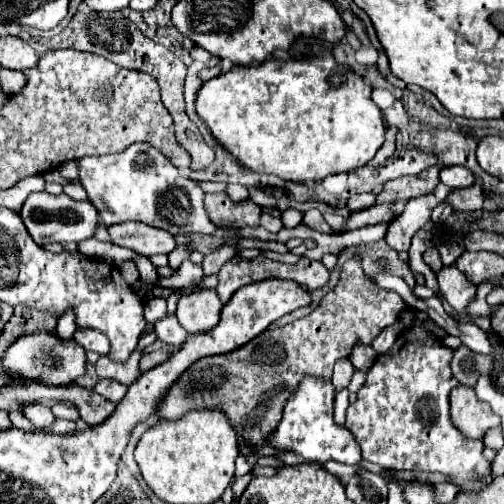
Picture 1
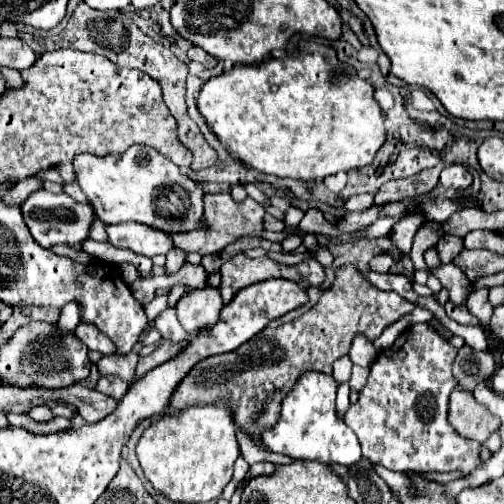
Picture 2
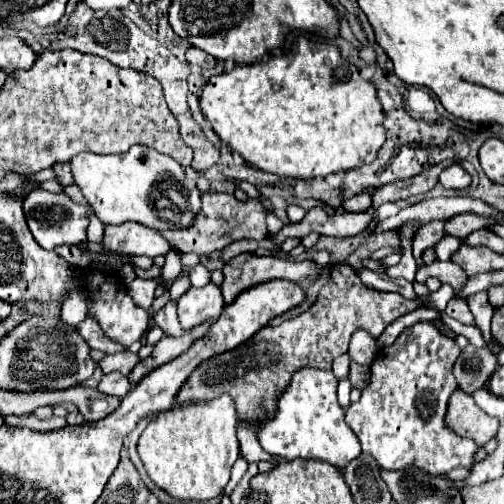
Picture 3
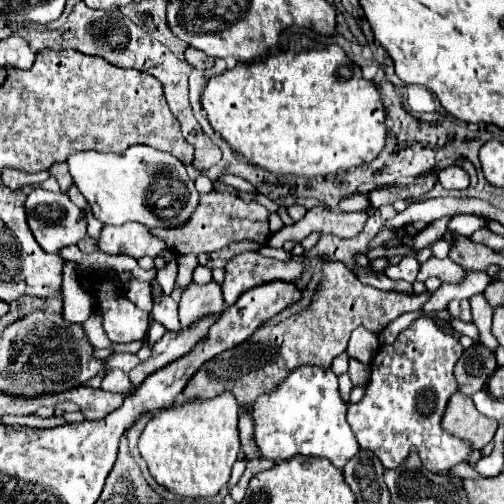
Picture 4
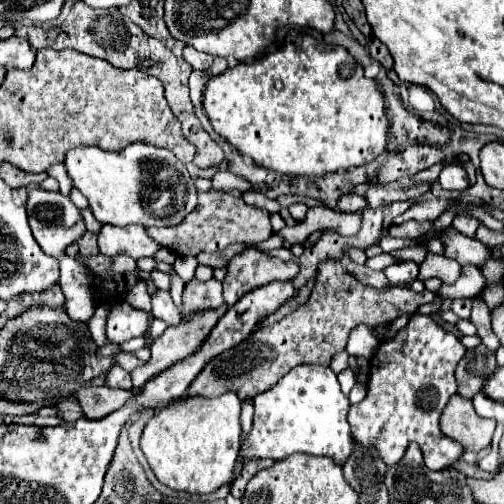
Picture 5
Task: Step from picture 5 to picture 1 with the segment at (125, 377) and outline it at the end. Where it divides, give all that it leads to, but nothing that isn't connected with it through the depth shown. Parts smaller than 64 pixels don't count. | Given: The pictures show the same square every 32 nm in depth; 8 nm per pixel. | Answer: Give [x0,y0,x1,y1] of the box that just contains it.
[94,380,126,404]

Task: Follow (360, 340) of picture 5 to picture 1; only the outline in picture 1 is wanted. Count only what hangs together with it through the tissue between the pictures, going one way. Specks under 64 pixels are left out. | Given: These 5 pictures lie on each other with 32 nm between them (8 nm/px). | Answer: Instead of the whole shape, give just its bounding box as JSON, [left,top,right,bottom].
[350,346,376,372]

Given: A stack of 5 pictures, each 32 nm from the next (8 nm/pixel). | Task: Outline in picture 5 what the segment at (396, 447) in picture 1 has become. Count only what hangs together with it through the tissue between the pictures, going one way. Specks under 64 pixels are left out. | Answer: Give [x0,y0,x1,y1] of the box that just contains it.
[348,314,466,470]

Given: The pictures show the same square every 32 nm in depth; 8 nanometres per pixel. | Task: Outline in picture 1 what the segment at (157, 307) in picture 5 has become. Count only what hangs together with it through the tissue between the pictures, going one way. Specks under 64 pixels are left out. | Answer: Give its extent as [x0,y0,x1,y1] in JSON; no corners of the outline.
[154,314,188,348]

